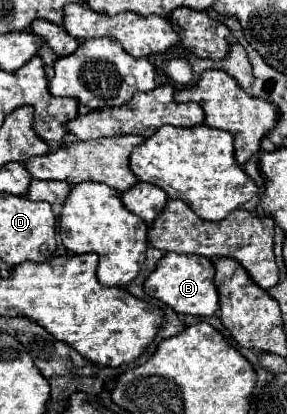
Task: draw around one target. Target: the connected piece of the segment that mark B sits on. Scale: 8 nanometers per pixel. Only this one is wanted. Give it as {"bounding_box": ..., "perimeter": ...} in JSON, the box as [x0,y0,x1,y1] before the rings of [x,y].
{"bounding_box":[145,253,219,317],"perimeter":[[[165,253],[157,263],[155,271],[145,281],[145,293],[169,305],[175,313],[183,315],[199,315],[209,317],[215,315],[219,309],[219,293],[213,283],[215,265],[207,257],[199,255],[179,255],[179,253]]]}

